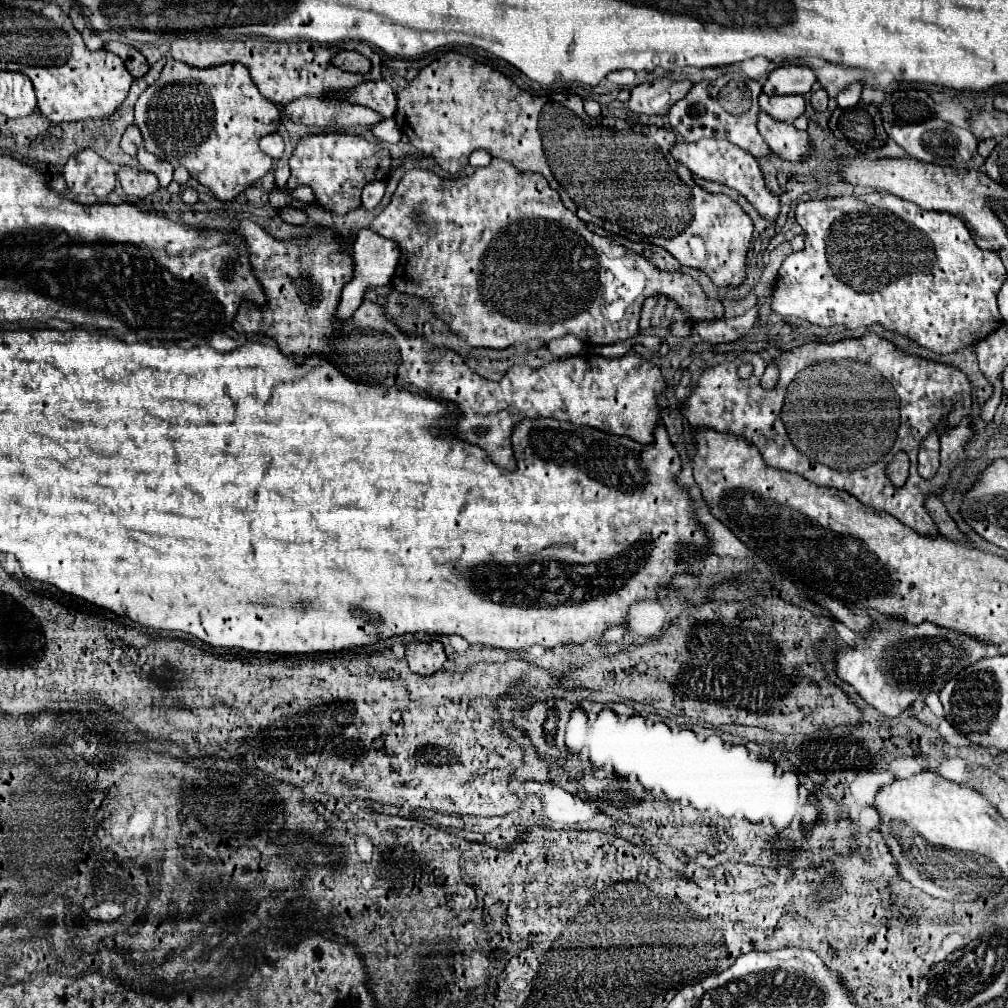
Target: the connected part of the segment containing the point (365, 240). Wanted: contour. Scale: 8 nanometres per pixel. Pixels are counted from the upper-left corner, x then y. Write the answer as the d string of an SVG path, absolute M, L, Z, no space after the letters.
M361 228L357 232L357 238L353 242L353 258L355 258L355 274L353 274L353 280L349 284L345 284L343 288L343 294L341 294L341 300L337 304L337 310L335 310L335 320L339 324L345 324L349 316L353 316L353 312L359 308L359 304L363 302L363 294L369 286L383 286L383 284L391 284L393 280L393 274L395 274L395 268L397 268L397 262L399 262L399 248L397 244L393 244L391 240L379 236L377 232L373 232L371 228Z

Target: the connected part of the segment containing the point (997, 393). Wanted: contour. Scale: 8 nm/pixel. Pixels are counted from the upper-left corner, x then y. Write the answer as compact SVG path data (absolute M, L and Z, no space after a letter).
M1001 382L993 384L993 396L985 402L985 406L983 406L983 410L981 410L981 418L983 418L987 424L993 422L993 414L995 414L995 410L997 410L999 402L1001 402Z

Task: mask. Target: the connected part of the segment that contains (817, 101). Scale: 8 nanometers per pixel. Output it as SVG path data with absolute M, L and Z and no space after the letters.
M819 88L813 96L811 96L811 106L817 112L825 112L827 110L827 92L823 88Z

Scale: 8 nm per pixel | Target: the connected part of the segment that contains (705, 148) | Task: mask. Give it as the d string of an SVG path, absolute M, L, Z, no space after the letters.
M703 138L703 140L691 142L691 144L675 142L673 148L671 148L671 156L677 162L681 162L683 166L687 166L693 176L703 178L703 180L711 180L711 182L719 182L719 184L725 184L725 186L741 192L757 208L757 212L763 218L767 218L767 220L777 218L779 200L765 188L763 174L759 170L759 164L757 164L755 156L751 156L743 148L737 148L735 144L729 144L727 140L707 140L707 138Z

